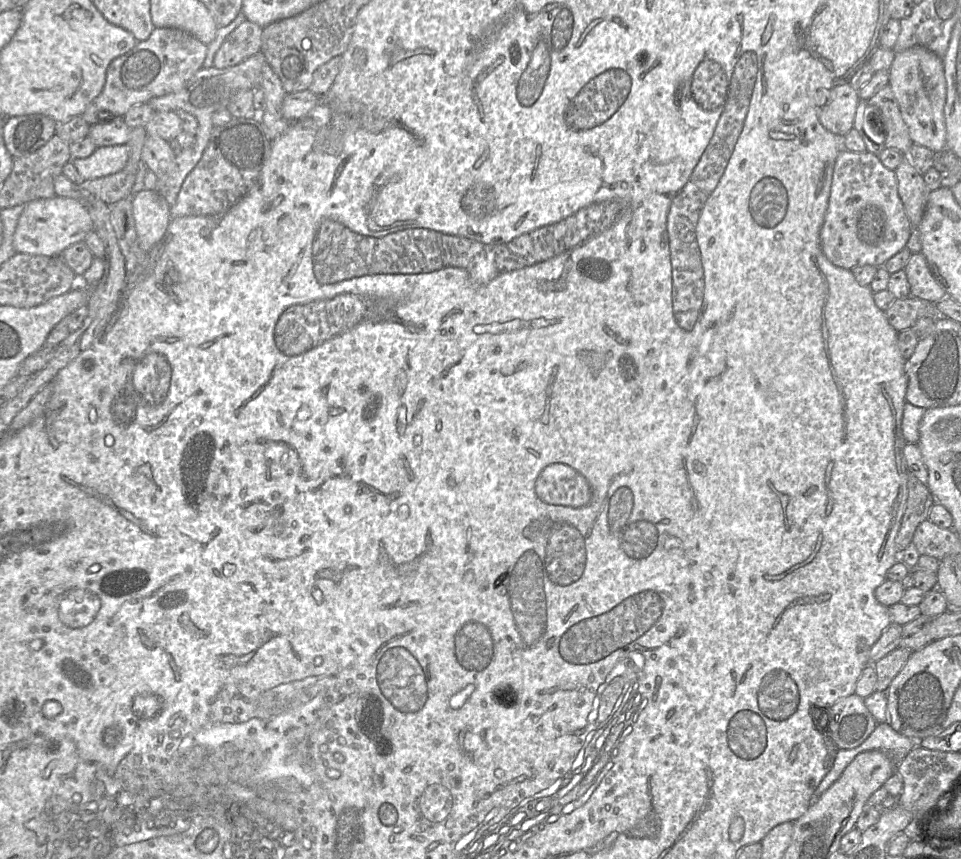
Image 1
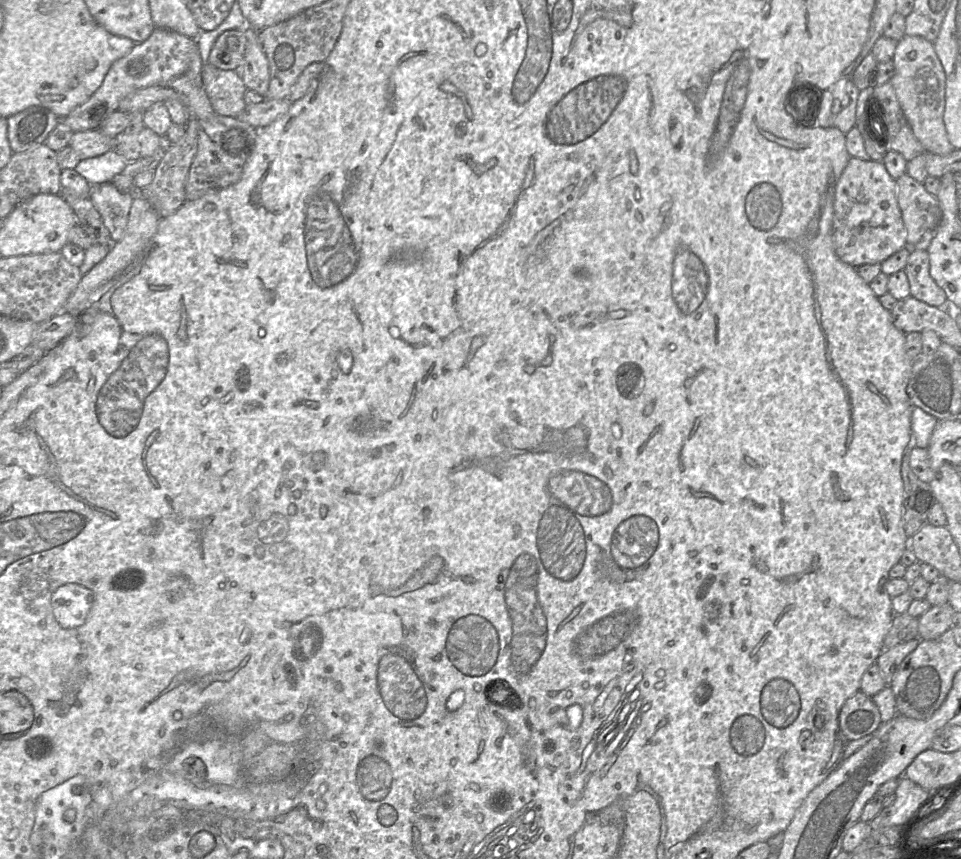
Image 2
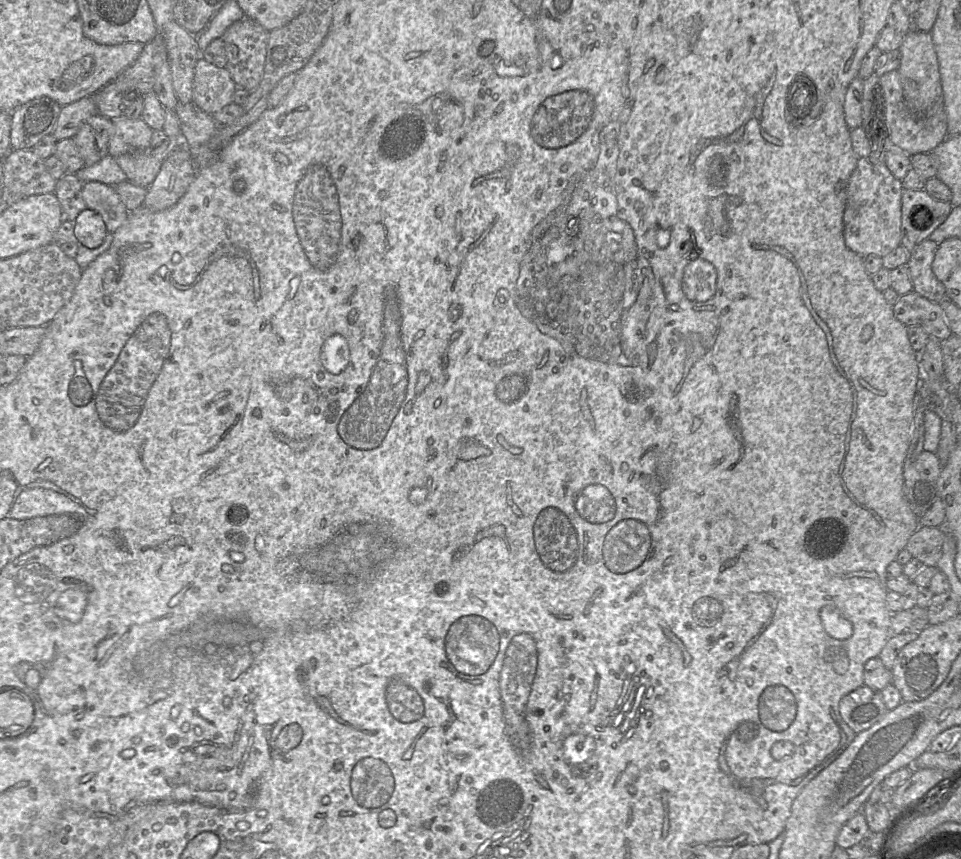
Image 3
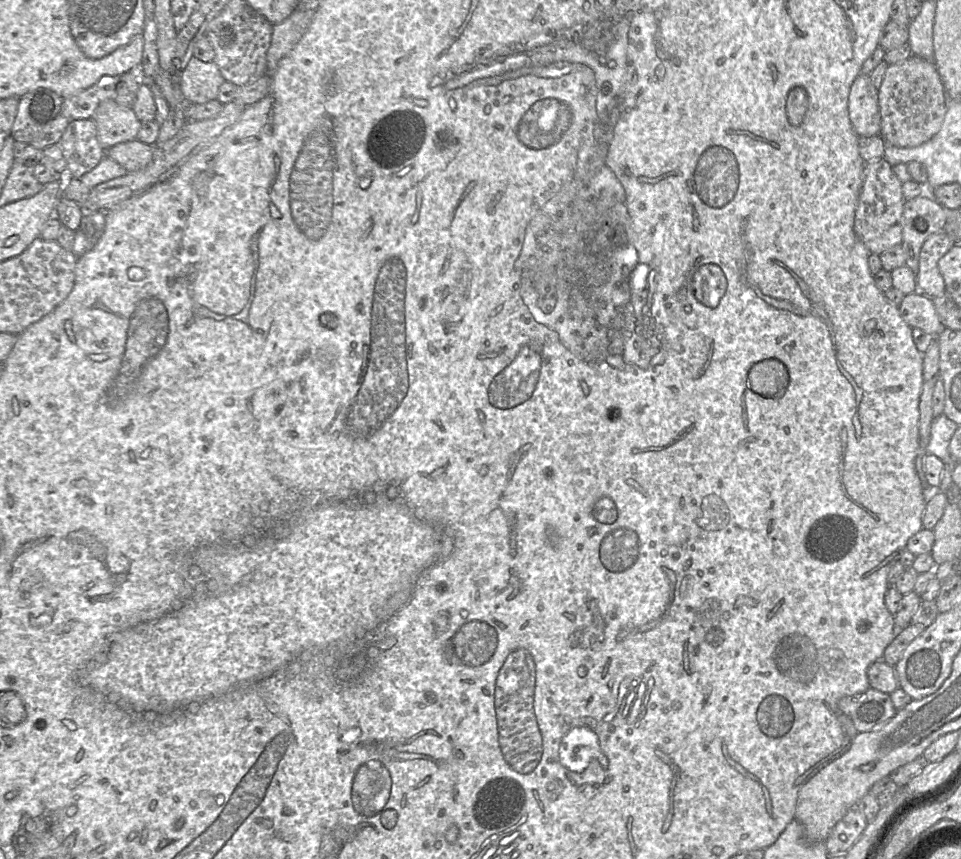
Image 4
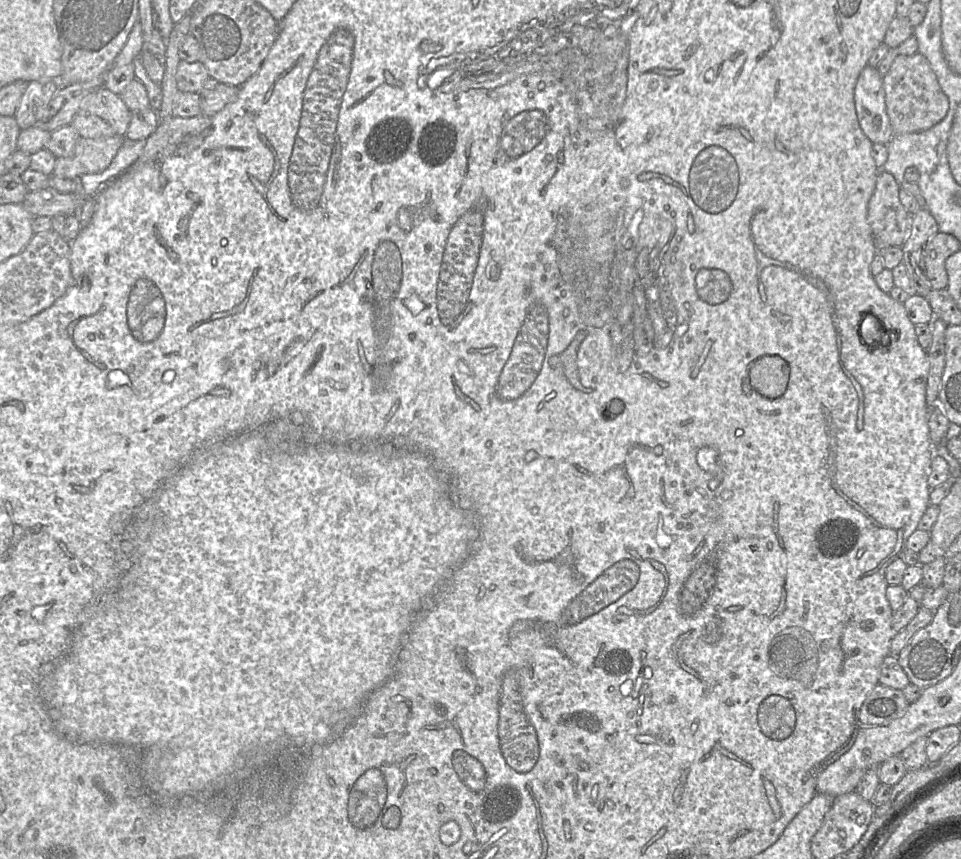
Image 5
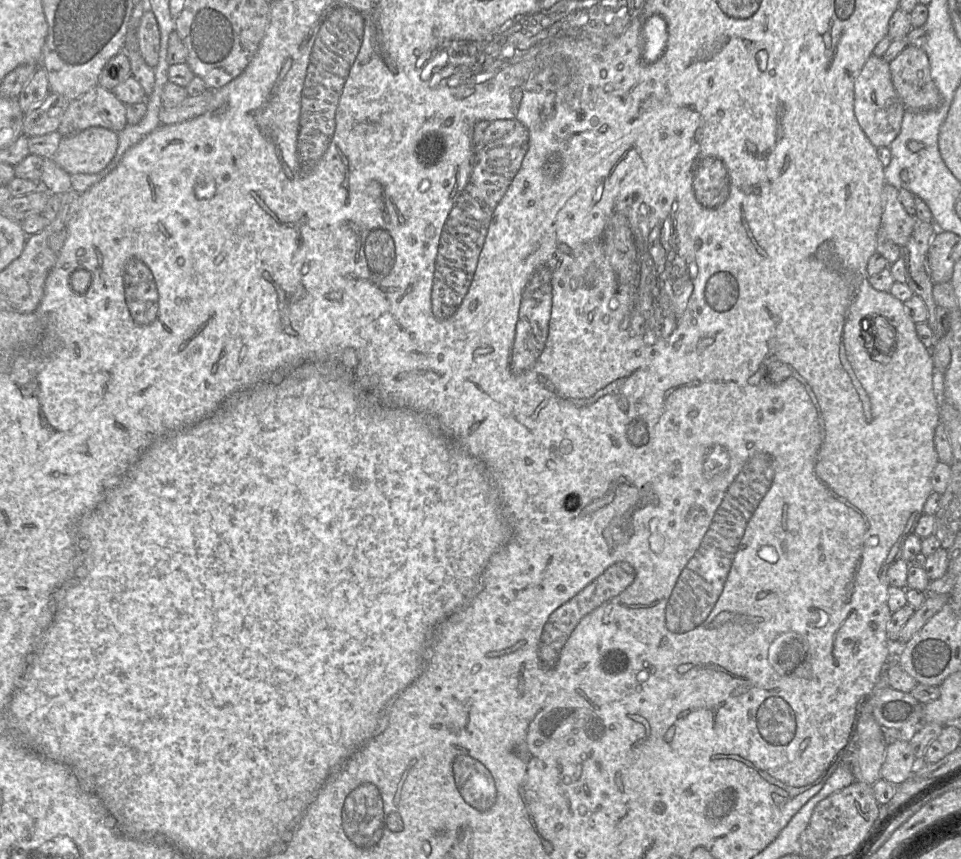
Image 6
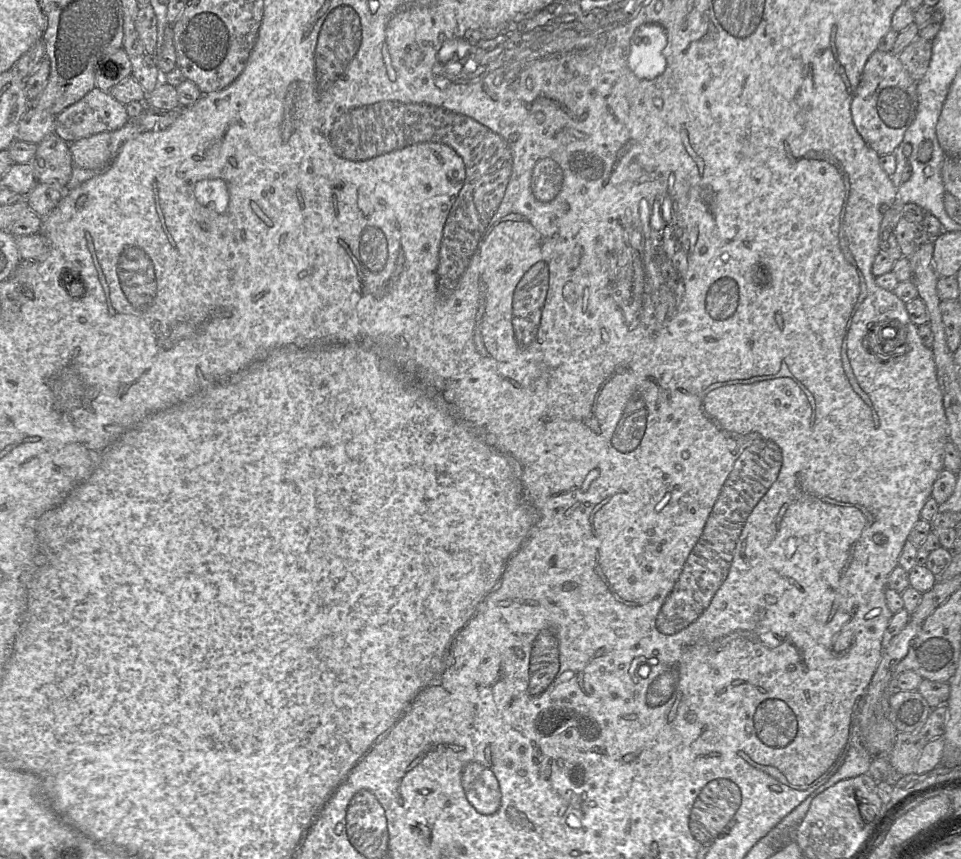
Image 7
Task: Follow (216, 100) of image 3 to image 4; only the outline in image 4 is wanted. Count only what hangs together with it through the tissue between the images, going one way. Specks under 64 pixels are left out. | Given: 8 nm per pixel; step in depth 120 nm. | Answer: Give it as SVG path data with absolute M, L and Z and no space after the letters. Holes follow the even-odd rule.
M192 56L179 73L179 84L189 104L217 100L220 86L225 82L218 66Z

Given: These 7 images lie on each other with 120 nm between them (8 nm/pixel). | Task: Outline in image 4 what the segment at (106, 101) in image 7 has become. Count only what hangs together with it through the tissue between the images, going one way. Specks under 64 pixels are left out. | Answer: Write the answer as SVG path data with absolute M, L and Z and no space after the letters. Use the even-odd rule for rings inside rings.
M115 99L102 101L90 119L96 124L98 140L105 151L119 143L136 140L141 127L132 108L119 105Z

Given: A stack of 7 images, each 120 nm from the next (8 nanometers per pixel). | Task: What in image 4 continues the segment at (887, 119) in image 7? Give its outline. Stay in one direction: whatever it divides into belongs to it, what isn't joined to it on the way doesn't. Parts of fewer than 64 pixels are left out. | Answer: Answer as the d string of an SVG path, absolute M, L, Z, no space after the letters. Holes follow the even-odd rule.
M860 73L854 80L848 98L848 112L854 131L859 137L871 137L881 134L881 112L878 104L878 89L871 83L869 75Z

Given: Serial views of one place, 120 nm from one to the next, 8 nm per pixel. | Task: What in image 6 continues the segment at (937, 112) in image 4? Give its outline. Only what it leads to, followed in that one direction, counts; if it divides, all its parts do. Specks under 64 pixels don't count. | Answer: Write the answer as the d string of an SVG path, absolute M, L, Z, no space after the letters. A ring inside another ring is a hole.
M908 45L889 63L893 85L906 110L940 107L943 96L932 79L929 58L923 48Z

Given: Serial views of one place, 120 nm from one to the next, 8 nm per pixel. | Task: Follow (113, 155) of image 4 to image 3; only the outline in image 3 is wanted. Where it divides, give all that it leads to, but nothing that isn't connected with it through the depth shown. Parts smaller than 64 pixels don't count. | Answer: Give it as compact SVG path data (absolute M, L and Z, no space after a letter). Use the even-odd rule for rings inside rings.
M137 151L121 154L116 161L131 183L149 187L156 178L162 161L150 154L150 151Z

